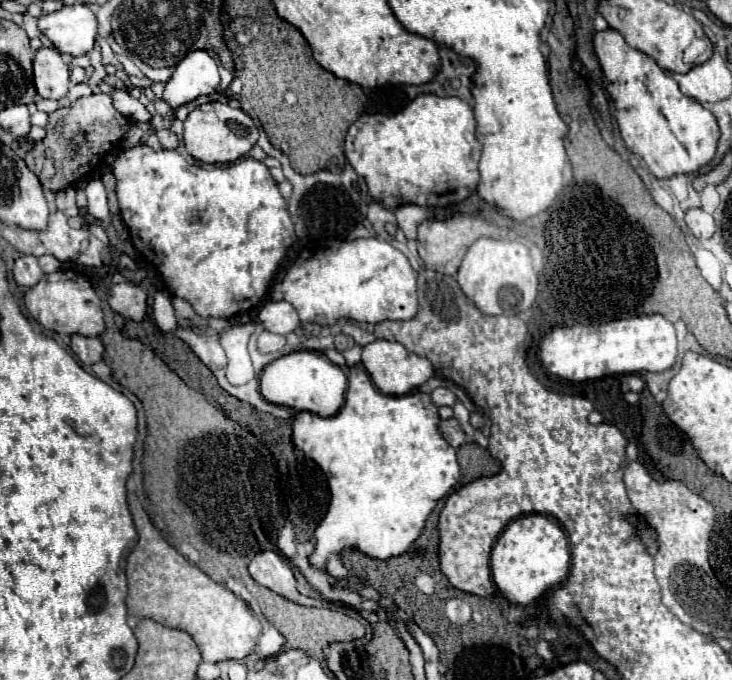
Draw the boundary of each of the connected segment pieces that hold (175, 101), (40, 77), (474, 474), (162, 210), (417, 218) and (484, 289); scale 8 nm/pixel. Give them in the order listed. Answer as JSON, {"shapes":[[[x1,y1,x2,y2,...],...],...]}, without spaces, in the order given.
{"shapes":[[[194,50,176,64,174,74,164,86,162,98,178,108,198,96,218,90,218,64,206,50]],[[40,48,34,56,34,84,42,98,62,100,68,94,70,70,56,48]],[[468,442,458,448,458,462,464,482,482,478,482,476,494,476,500,470,500,462,494,460,486,448,482,448,476,442]],[[140,144,140,146,134,146,130,150,120,152,120,156,114,162,112,172,116,176,116,196,118,196,118,204,120,204,120,214,122,214,124,224,130,230,132,244,136,246,138,252,142,252,146,256,148,262,152,262,158,268,158,272,162,274,162,278,166,282,166,288,170,290,172,296,178,296,178,298,184,298,186,302,190,302,198,316,212,316,212,318,232,318,234,314,252,310,260,302,264,302,264,298,268,294,268,288,270,288,270,282,272,282,272,276,278,270,278,264,282,262,286,250,296,240,294,222,290,218,288,204,282,198,282,194,278,190,278,184,272,178,270,170,266,168,264,162,258,162,258,160,246,156,246,158,240,158,240,160,224,164,224,166,212,166,212,164,202,164,202,162,190,162,188,158,184,158,176,150,152,150,150,146]],[[404,204,396,210,396,222,408,240,416,240,418,224,432,220,432,218,434,218,432,210,422,208,422,206,414,206,414,204]],[[476,240,456,274,462,292,488,316,512,316,528,310,538,294,538,276,528,246,518,240]]]}

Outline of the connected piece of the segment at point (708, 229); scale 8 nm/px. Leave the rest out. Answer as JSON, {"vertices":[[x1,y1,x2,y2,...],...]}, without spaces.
{"vertices":[[692,208,686,212,686,224,696,238,710,238,716,230,714,218,700,208]]}

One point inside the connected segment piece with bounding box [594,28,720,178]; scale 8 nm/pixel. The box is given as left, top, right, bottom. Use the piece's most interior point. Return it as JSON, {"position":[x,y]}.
{"position":[673,134]}

